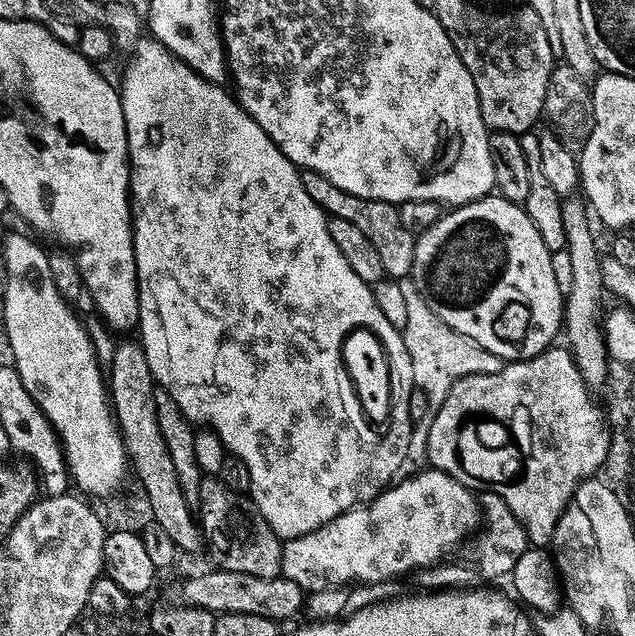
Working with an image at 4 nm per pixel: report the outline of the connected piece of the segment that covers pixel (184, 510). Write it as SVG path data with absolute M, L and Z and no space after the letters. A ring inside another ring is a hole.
M137 340L120 342L114 349L110 369L108 395L112 400L112 412L114 420L118 422L122 442L126 444L126 456L133 476L135 473L142 484L140 489L148 499L153 519L164 527L176 549L183 554L194 553L198 548L203 548L204 538L192 507L184 499L176 466L172 464L172 455L168 455L168 443L164 443L164 435L160 435L160 423L156 423L156 382L146 362L145 349Z

